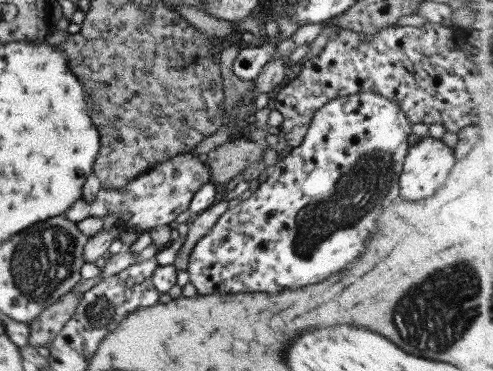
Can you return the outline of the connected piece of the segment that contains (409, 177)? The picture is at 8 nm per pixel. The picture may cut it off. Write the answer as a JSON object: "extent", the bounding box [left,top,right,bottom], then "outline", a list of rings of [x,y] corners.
{"extent":[398,136,455,200],"outline":[[[422,136],[406,150],[398,174],[398,193],[405,200],[421,200],[433,194],[455,162],[453,149],[439,139]]]}

